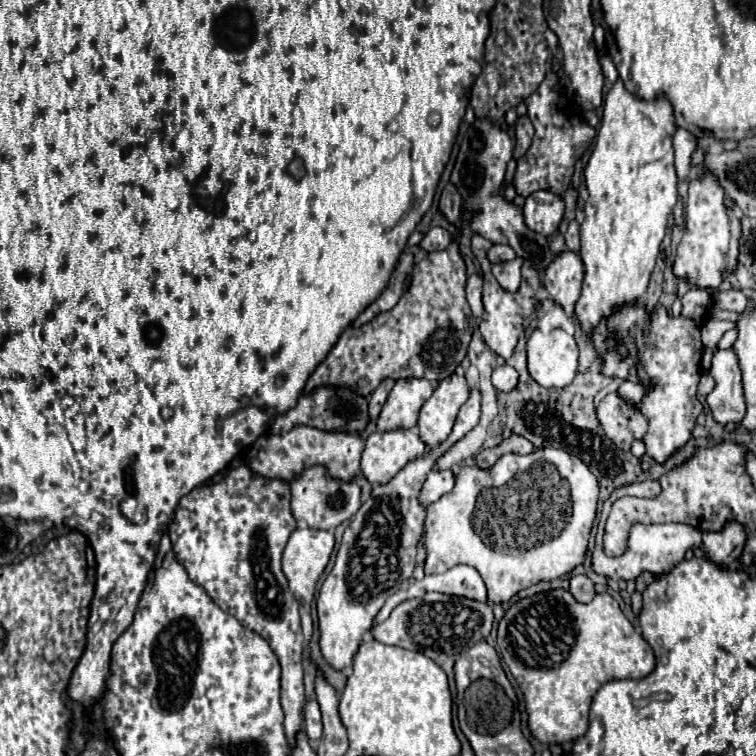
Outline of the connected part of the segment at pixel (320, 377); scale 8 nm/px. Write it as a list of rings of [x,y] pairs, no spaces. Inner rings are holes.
[[[453,242],[449,244],[443,252],[433,252],[427,254],[425,260],[421,260],[411,274],[411,286],[407,292],[401,296],[395,308],[389,312],[383,312],[375,316],[371,322],[367,322],[361,328],[349,326],[339,342],[333,346],[333,350],[327,354],[327,358],[315,368],[311,374],[305,394],[311,392],[317,386],[331,384],[331,386],[351,386],[357,394],[369,396],[381,380],[385,378],[427,378],[429,382],[437,384],[439,380],[451,376],[455,368],[461,364],[461,360],[467,354],[467,344],[471,342],[473,334],[473,316],[471,308],[465,300],[465,282],[467,282],[467,272],[465,272],[465,262],[459,254],[459,246]]]

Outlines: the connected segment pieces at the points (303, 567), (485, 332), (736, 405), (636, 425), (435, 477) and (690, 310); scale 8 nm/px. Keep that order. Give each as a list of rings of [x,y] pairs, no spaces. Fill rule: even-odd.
[[[295,528],[295,532],[289,536],[289,542],[283,552],[283,572],[289,580],[289,590],[299,602],[299,616],[301,616],[301,628],[305,636],[305,644],[309,644],[313,634],[313,622],[311,622],[311,602],[315,596],[315,584],[319,576],[323,574],[329,556],[333,552],[335,538],[331,532],[325,530],[313,530],[313,528]]]
[[[473,236],[473,244],[471,244],[471,250],[473,254],[477,256],[479,264],[481,264],[481,270],[483,270],[483,280],[485,280],[485,290],[483,290],[483,304],[485,304],[485,312],[483,312],[483,318],[479,322],[479,332],[485,340],[485,344],[501,358],[509,358],[517,346],[517,340],[523,332],[523,320],[525,316],[531,316],[533,312],[537,312],[539,308],[539,300],[535,298],[535,292],[539,290],[541,286],[541,280],[539,280],[539,270],[533,268],[531,262],[525,262],[523,264],[523,282],[519,286],[517,292],[507,292],[499,286],[499,282],[493,278],[491,274],[491,264],[487,260],[487,250],[491,248],[493,244],[489,240],[485,240],[483,236]]]
[[[715,348],[709,374],[717,380],[715,390],[707,396],[707,404],[715,422],[739,422],[745,412],[741,386],[741,368],[735,348]]]
[[[617,392],[607,394],[597,404],[597,420],[605,434],[621,450],[629,450],[633,440],[641,440],[647,432],[647,418],[635,404],[623,400]]]
[[[431,470],[431,474],[427,476],[425,484],[423,484],[423,490],[421,490],[421,504],[423,506],[429,506],[431,502],[439,500],[443,494],[447,494],[451,488],[453,488],[453,472],[451,470]]]
[[[691,288],[683,298],[683,312],[681,316],[693,320],[707,320],[707,312],[711,310],[711,294],[703,288]]]

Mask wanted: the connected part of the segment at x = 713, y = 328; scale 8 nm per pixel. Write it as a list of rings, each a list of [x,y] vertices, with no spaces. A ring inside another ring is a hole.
[[[709,320],[709,322],[705,322],[703,328],[701,328],[703,344],[705,344],[707,348],[715,348],[717,342],[721,340],[721,336],[723,336],[727,330],[731,330],[731,328],[735,328],[735,322],[721,322],[721,320]]]

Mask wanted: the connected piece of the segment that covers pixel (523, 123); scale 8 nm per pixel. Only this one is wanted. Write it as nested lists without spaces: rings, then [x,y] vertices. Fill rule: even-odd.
[[[521,116],[515,124],[515,134],[517,134],[517,144],[515,144],[515,150],[513,150],[513,158],[521,158],[527,148],[531,146],[531,140],[533,140],[533,124],[527,116]]]

